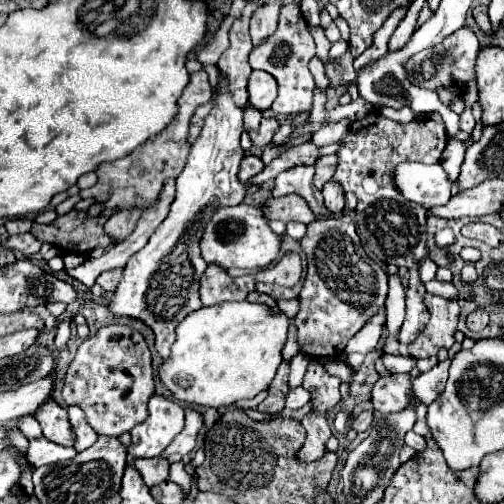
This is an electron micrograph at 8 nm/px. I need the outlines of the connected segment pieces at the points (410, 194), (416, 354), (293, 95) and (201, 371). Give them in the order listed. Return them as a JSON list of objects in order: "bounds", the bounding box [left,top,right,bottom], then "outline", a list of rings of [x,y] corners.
[{"bounds":[391,162,451,210],"outline":[[[401,162],[395,168],[391,178],[393,178],[393,184],[399,190],[399,194],[403,194],[407,200],[419,204],[425,210],[429,210],[433,206],[443,206],[451,198],[451,182],[449,182],[445,170],[441,168],[441,164],[427,166],[427,164],[419,164],[419,162]]]},{"bounds":[407,294,459,358],"outline":[[[427,294],[423,300],[431,318],[425,330],[417,336],[417,340],[407,346],[407,356],[413,358],[437,356],[439,348],[451,348],[455,342],[453,334],[457,330],[457,318],[459,318],[457,302],[447,302],[445,298],[431,294]]]},{"bounds":[249,4,315,114],"outline":[[[285,4],[285,10],[281,12],[279,26],[277,26],[275,34],[267,36],[259,46],[253,46],[253,50],[249,54],[251,68],[269,72],[279,84],[279,96],[271,106],[273,112],[299,114],[299,112],[311,110],[315,80],[307,68],[307,64],[313,56],[315,56],[315,42],[313,42],[313,36],[309,32],[309,24],[301,14],[299,4]]]},{"bounds":[159,302,289,408],"outline":[[[223,302],[197,310],[195,314],[187,316],[183,324],[179,324],[173,352],[159,366],[159,380],[175,400],[199,406],[221,408],[243,398],[253,398],[271,384],[281,364],[281,348],[287,340],[287,322],[289,320],[285,314],[273,316],[267,306],[251,302]]]}]

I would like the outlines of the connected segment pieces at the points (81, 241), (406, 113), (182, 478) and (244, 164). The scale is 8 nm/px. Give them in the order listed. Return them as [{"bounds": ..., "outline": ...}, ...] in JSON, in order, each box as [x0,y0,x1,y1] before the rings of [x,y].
[{"bounds":[31,210,113,254],"outline":[[[71,210],[65,216],[57,216],[51,224],[33,224],[31,234],[63,252],[87,254],[93,248],[107,248],[113,244],[111,236],[103,230],[105,222],[105,216],[91,218],[87,212]]]},{"bounds":[379,106,419,122],"outline":[[[403,106],[399,110],[395,110],[390,107],[383,107],[379,110],[379,113],[386,118],[395,120],[395,122],[411,122],[418,118],[419,114],[413,111],[410,106]]]},{"bounds":[169,462,191,497],"outline":[[[176,462],[172,463],[169,469],[169,479],[177,484],[179,484],[185,495],[188,497],[191,490],[191,477],[184,469],[184,463]]]},{"bounds":[239,156,263,184],"outline":[[[245,156],[241,160],[241,170],[239,170],[239,180],[245,184],[251,176],[259,174],[263,170],[263,162],[257,156]]]}]

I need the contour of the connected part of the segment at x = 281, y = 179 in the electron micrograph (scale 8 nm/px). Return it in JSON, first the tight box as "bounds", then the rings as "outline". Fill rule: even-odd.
{"bounds":[273,166,327,216],"outline":[[[293,166],[291,170],[281,172],[275,178],[273,196],[277,198],[277,196],[285,196],[285,194],[297,194],[309,204],[309,208],[315,216],[327,212],[321,192],[313,186],[313,174],[315,174],[313,166]]]}

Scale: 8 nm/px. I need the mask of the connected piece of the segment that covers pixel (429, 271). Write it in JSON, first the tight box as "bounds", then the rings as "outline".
{"bounds":[419,258,437,284],"outline":[[[425,258],[425,260],[421,260],[419,264],[421,264],[421,266],[419,266],[419,278],[421,278],[421,282],[425,284],[427,280],[433,280],[433,278],[435,278],[435,270],[437,270],[435,262],[429,260],[429,258]]]}

